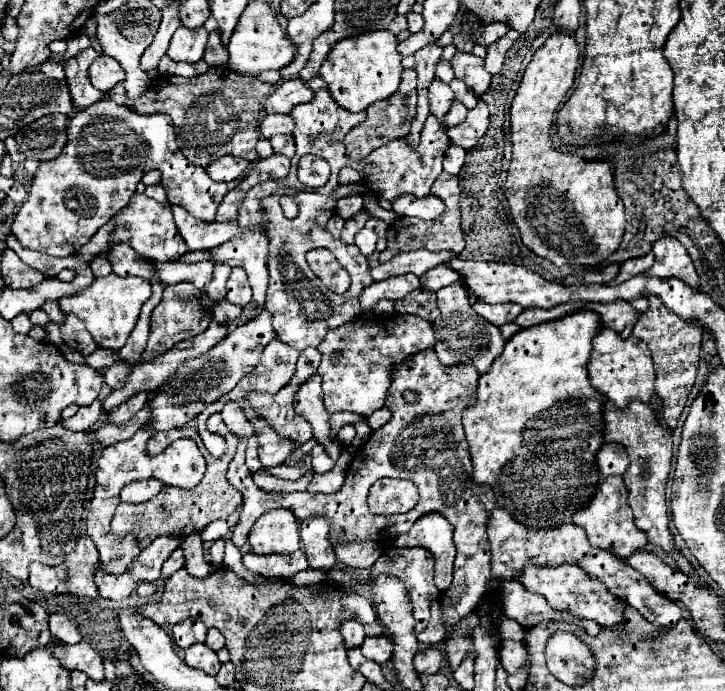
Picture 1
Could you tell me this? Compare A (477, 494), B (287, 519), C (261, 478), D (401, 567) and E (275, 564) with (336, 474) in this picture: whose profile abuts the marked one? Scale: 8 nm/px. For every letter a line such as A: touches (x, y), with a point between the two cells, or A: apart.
A: touches (341, 485)
B: apart
C: touches (309, 481)
D: apart
E: apart

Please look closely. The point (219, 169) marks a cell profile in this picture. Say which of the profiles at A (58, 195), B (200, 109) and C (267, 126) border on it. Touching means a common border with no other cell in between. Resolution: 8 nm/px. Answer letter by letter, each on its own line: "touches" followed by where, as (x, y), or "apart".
A: touches (212, 178)
B: touches (230, 155)
C: apart

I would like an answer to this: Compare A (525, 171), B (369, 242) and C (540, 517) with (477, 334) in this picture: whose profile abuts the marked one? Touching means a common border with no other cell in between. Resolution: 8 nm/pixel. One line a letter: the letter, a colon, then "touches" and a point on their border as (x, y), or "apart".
A: apart
B: apart
C: touches (494, 358)

